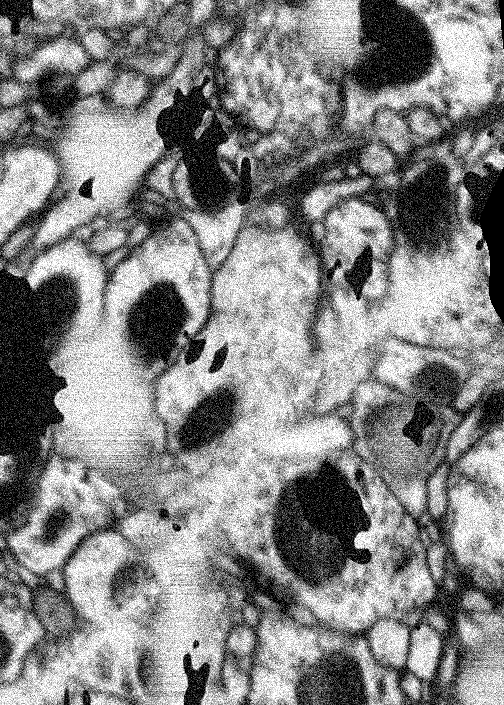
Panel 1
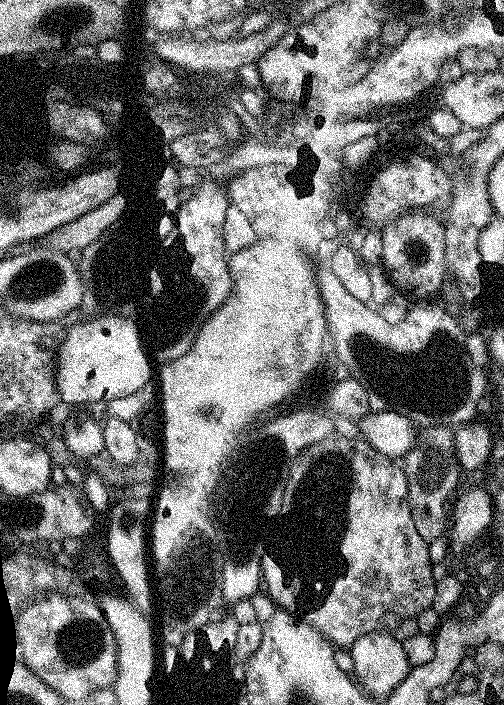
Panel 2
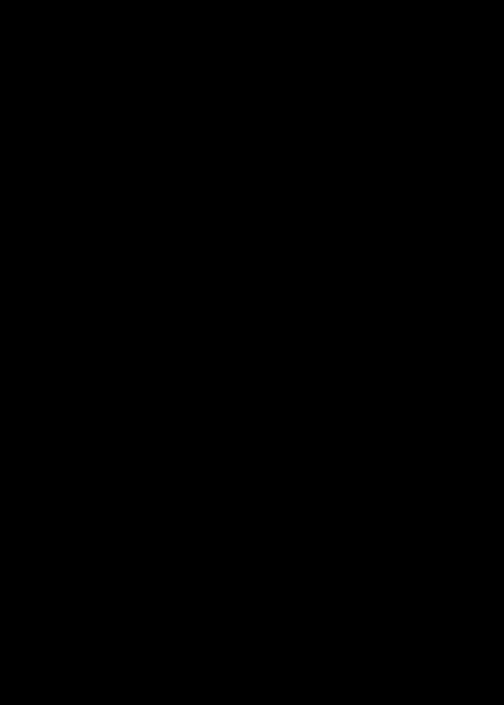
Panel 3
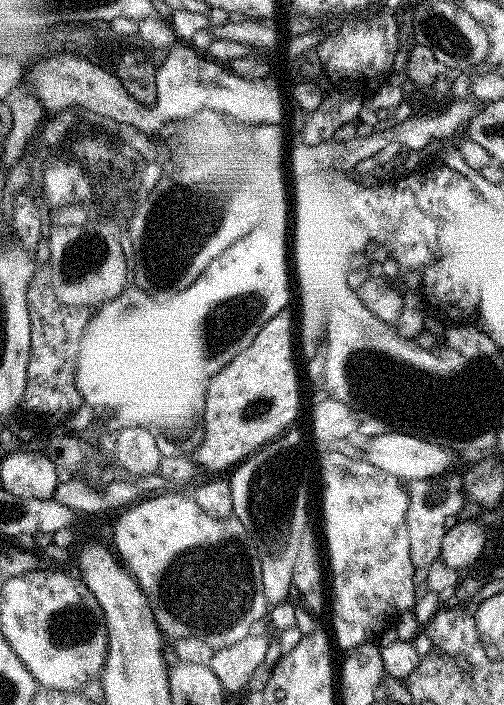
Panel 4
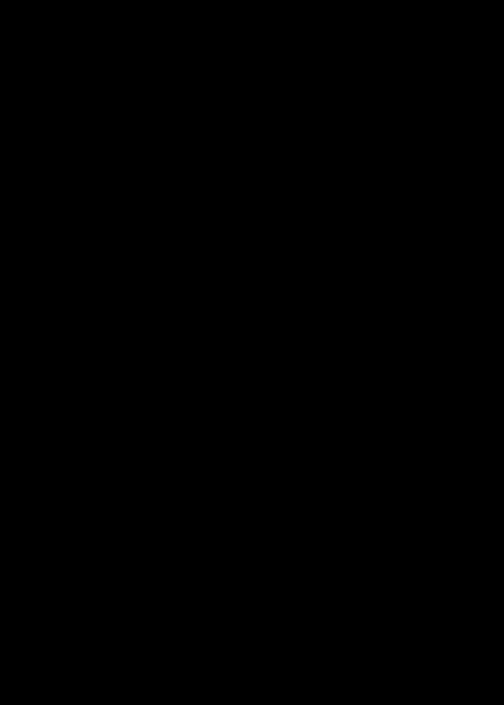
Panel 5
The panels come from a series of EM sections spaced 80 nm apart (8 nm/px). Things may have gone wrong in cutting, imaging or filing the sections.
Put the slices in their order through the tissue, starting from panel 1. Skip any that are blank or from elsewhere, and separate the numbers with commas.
1, 2, 4

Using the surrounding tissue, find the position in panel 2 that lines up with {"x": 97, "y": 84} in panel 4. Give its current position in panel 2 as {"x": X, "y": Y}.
{"x": 77, "y": 117}

